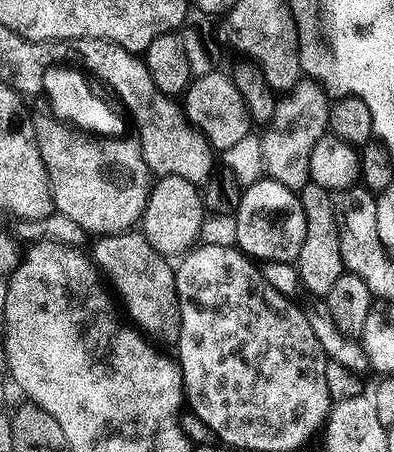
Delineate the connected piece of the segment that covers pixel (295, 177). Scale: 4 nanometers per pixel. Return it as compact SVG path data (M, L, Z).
M308 78L298 80L291 91L278 99L275 114L264 129L265 134L260 135L268 179L294 190L300 190L310 183L311 150L315 150L315 142L319 142L319 138L326 135L330 105L330 97L321 85Z

